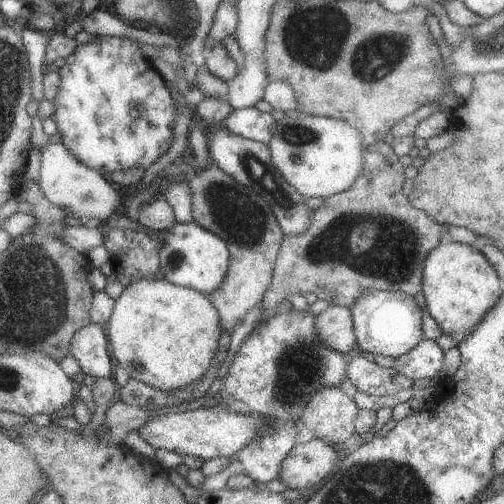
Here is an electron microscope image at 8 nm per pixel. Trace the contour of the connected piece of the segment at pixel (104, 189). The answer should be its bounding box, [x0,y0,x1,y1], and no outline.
[37,141,124,222]

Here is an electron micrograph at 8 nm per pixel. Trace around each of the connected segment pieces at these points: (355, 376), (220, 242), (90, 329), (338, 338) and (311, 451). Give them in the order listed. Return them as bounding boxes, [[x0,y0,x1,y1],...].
[[346,354,413,396],[158,223,230,295],[70,323,113,378],[314,304,357,354],[278,439,337,489]]

